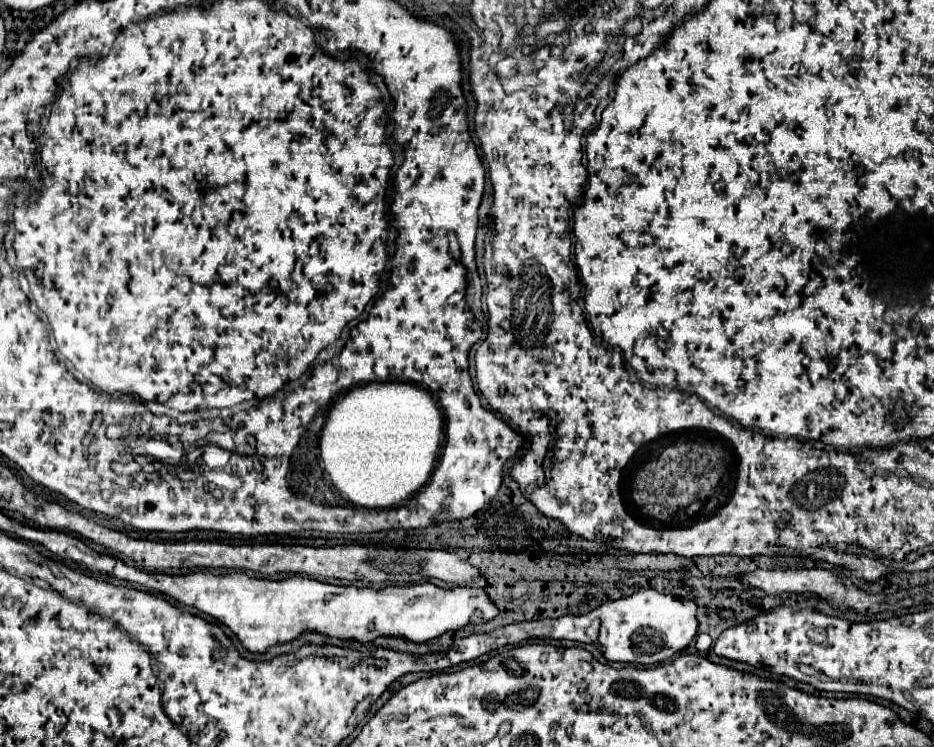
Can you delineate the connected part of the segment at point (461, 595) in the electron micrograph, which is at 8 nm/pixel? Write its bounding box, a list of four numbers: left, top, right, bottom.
[114,561,500,653]

